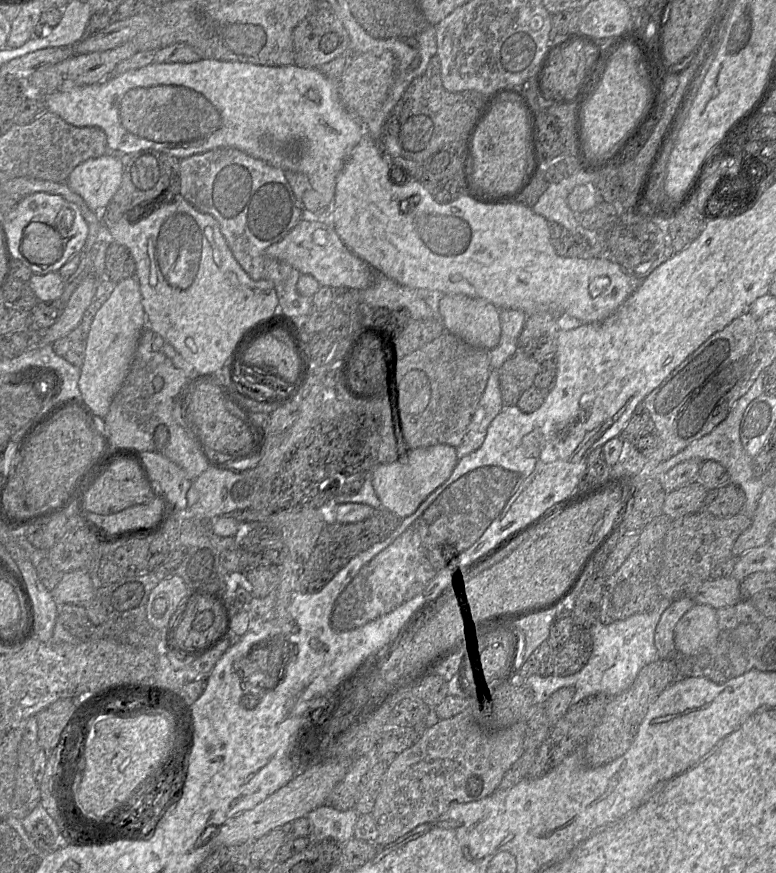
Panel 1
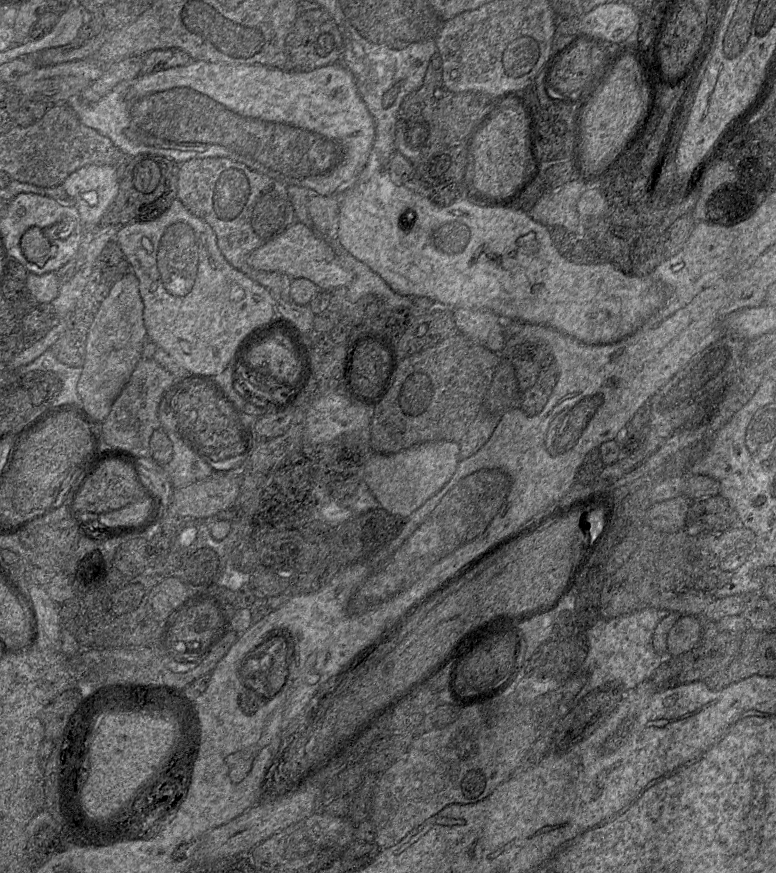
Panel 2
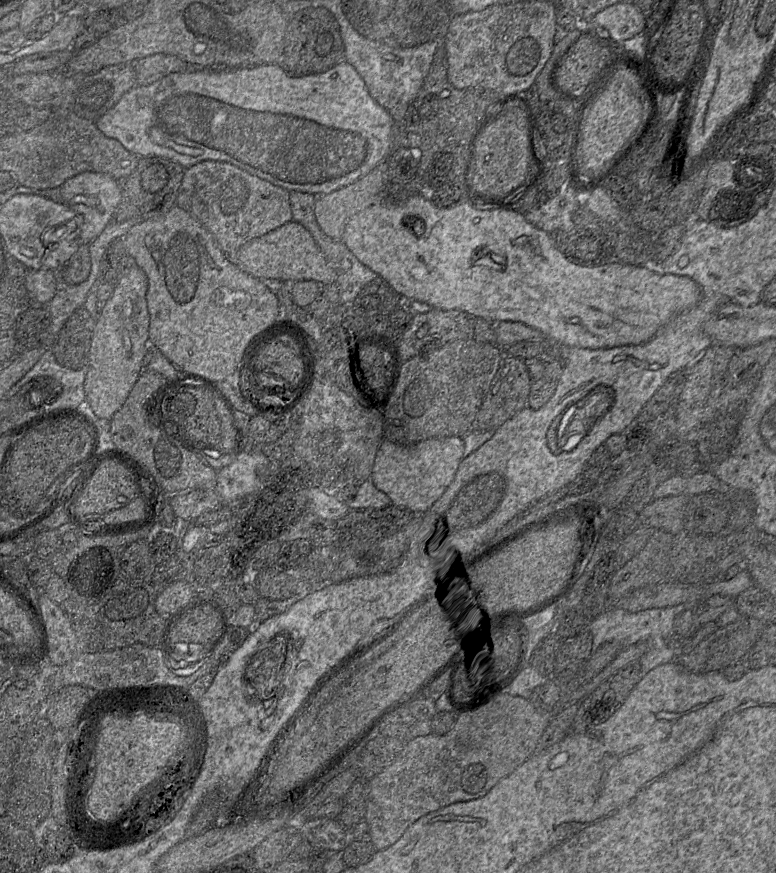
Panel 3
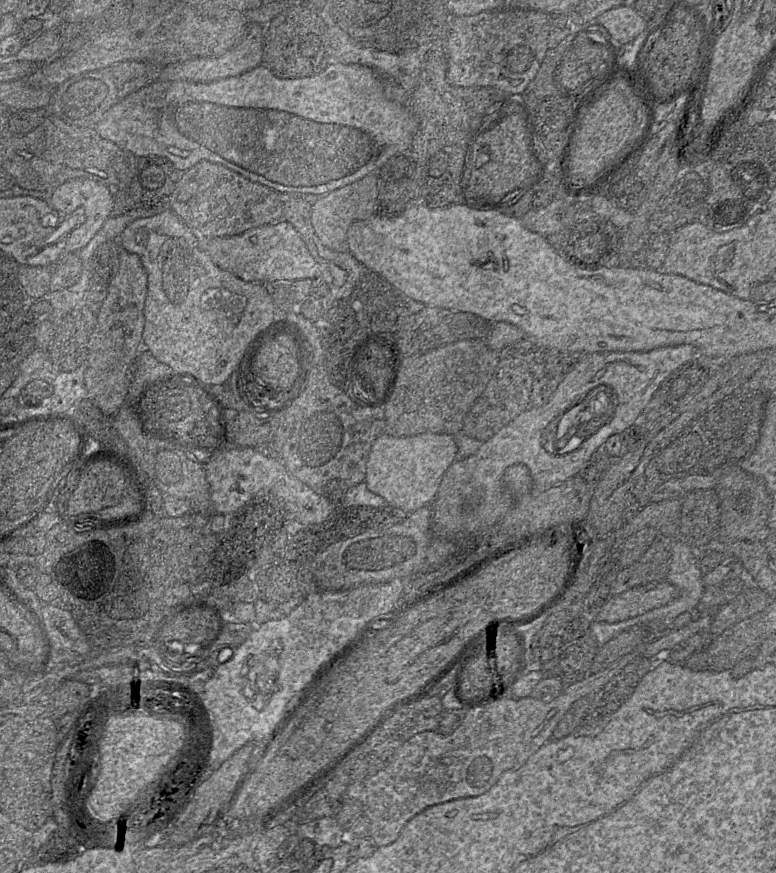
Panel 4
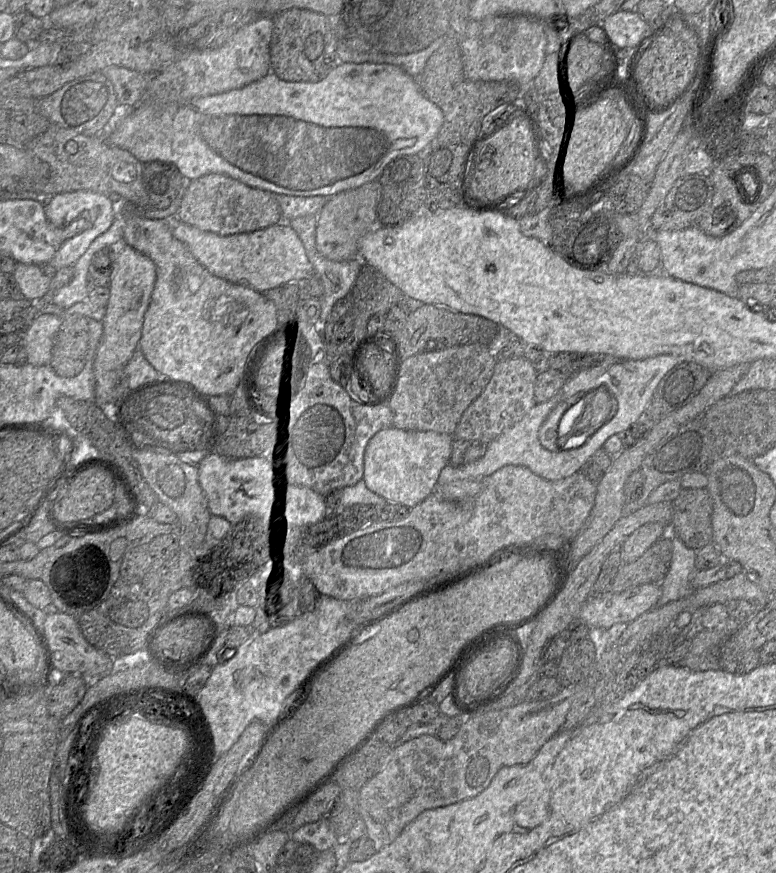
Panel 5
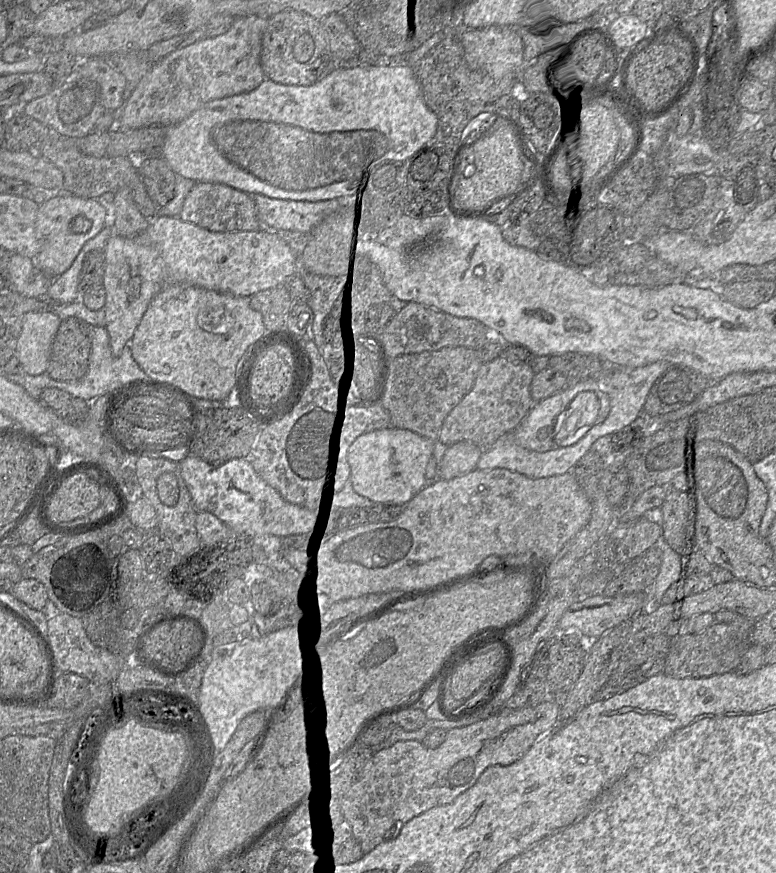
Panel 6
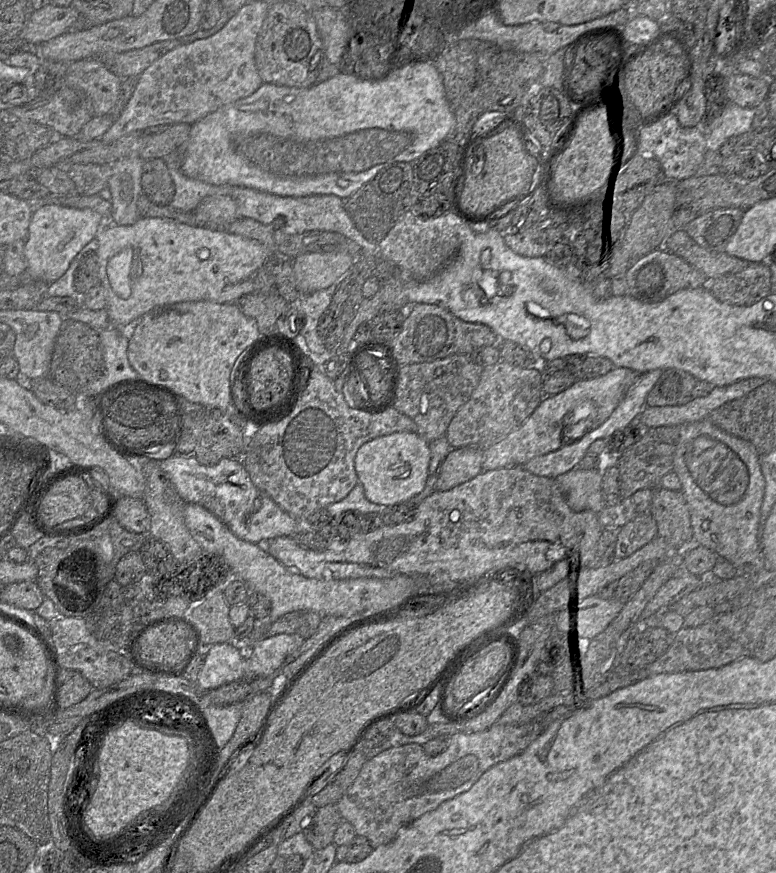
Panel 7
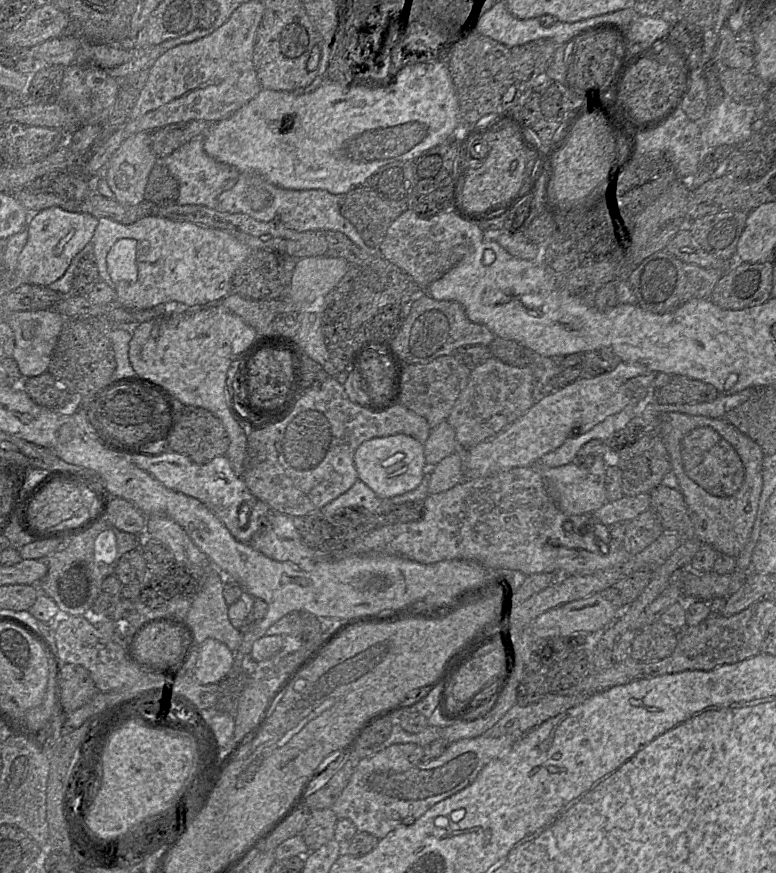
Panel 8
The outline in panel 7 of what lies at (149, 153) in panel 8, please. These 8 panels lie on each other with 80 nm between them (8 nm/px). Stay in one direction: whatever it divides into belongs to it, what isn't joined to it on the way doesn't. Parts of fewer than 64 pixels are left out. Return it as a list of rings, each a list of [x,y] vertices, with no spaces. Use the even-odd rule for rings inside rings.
[[[122,159],[110,165],[108,188],[111,192],[113,225],[130,226],[139,218],[137,201],[143,193],[141,176],[145,160]]]

